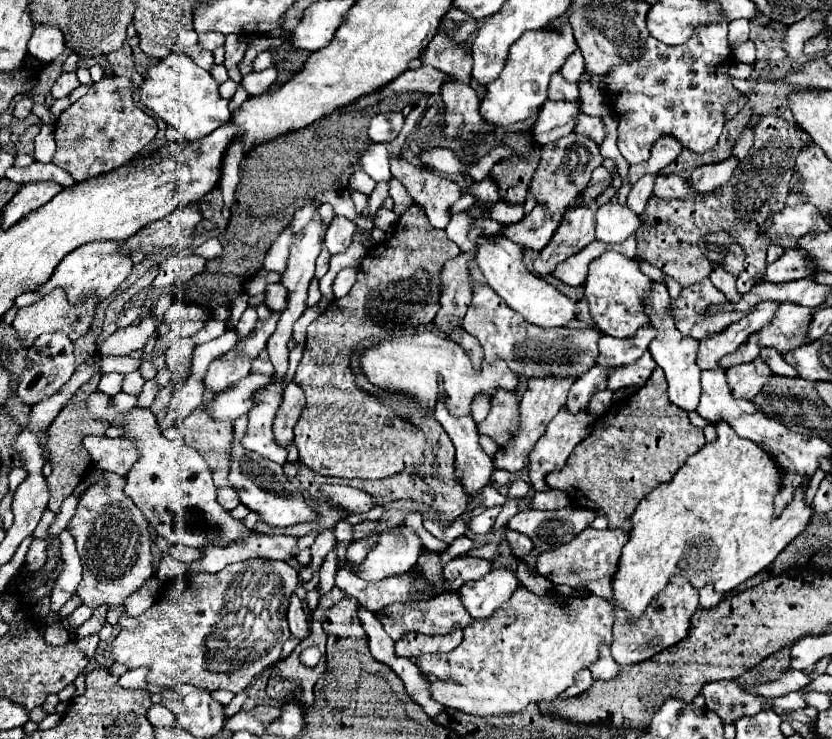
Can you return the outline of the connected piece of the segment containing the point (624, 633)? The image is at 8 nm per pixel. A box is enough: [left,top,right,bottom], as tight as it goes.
[611,577,699,665]

